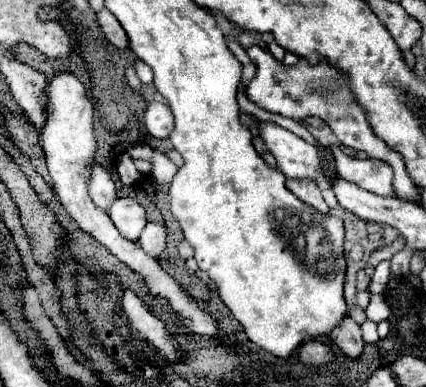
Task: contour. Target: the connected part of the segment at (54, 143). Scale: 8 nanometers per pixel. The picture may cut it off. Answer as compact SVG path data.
M61 72L57 74L51 84L49 84L49 94L47 94L47 120L41 128L41 146L45 152L45 160L47 160L47 168L51 174L51 188L57 194L57 198L61 200L63 208L69 212L69 216L77 222L77 226L85 232L89 232L101 246L105 246L111 254L115 254L123 264L127 264L131 270L139 272L145 280L145 284L149 286L151 294L159 294L163 298L169 300L173 312L177 312L179 318L189 318L191 320L191 332L199 334L199 336L209 336L215 338L217 336L217 326L215 320L201 308L197 308L197 304L191 300L191 296L161 268L159 260L145 254L139 246L139 242L131 242L125 240L115 224L111 222L111 218L101 212L99 208L95 208L95 204L89 198L89 176L91 176L91 166L95 162L95 154L97 154L97 138L95 138L95 130L93 130L93 104L85 94L83 84L69 72Z

